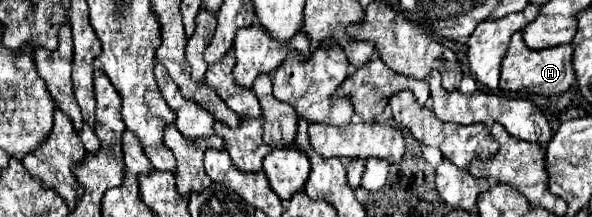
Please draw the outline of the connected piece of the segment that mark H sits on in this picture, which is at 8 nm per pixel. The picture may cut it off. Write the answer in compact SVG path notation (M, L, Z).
M519 32L511 36L509 50L501 62L501 82L499 88L503 92L523 92L533 90L543 96L557 96L571 88L575 82L575 70L571 68L571 44L563 44L559 48L547 48L543 52L531 52L523 40L519 40Z

